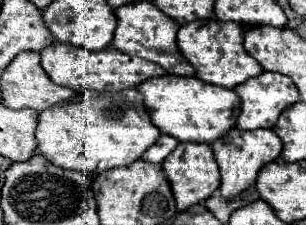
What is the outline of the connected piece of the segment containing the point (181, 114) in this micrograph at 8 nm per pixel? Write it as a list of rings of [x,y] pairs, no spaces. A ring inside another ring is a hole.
[[[170,74],[150,78],[142,82],[138,90],[144,96],[152,122],[162,130],[162,134],[170,134],[180,142],[212,144],[216,138],[222,138],[230,128],[236,126],[240,98],[234,94],[234,90],[202,82],[200,78],[182,78]]]

